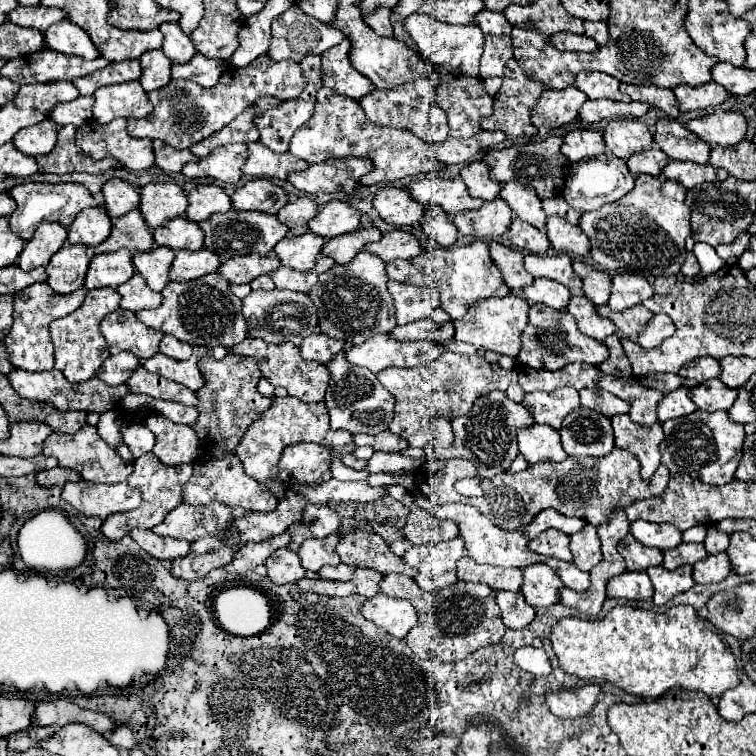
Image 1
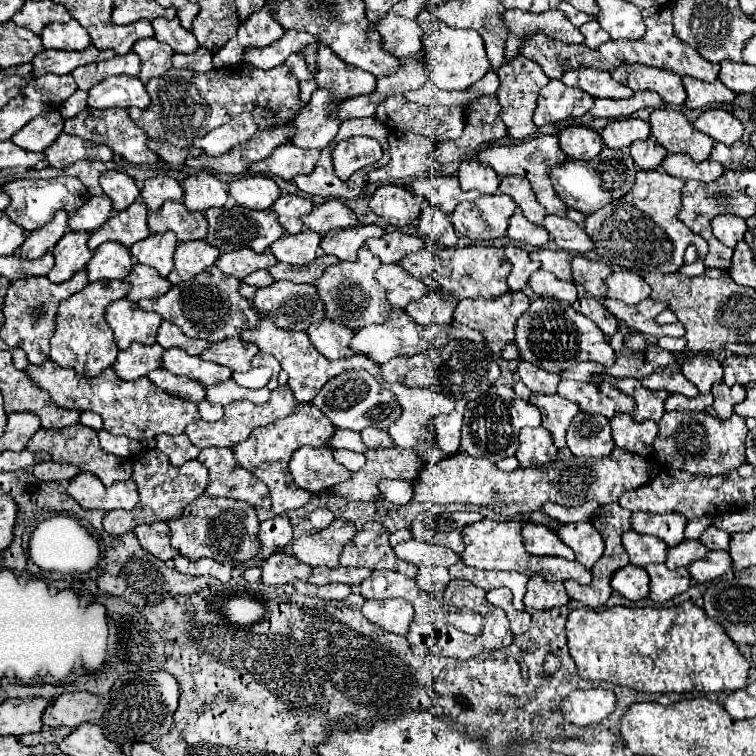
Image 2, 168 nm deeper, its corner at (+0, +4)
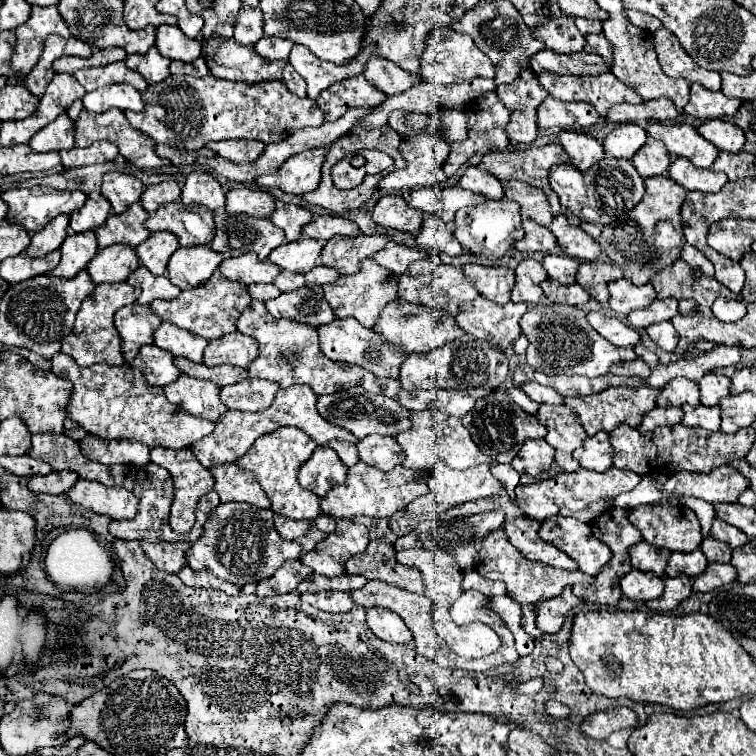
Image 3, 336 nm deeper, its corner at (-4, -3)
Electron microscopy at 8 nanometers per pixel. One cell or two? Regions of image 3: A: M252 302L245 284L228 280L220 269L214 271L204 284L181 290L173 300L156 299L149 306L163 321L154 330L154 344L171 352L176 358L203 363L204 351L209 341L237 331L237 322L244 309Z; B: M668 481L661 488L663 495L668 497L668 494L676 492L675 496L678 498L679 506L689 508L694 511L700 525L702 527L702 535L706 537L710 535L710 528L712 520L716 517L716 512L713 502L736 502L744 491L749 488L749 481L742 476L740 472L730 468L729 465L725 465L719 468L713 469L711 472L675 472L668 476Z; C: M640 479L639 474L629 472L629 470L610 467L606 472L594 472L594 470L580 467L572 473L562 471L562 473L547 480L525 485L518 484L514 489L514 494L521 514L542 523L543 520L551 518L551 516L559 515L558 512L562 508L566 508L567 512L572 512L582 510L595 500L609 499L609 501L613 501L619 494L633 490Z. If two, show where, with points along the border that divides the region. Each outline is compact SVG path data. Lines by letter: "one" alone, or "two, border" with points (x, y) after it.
A: two, border (163, 321), (175, 323), (209, 340)
B: two, border (676, 496), (679, 494), (694, 495), (711, 504)
C: one

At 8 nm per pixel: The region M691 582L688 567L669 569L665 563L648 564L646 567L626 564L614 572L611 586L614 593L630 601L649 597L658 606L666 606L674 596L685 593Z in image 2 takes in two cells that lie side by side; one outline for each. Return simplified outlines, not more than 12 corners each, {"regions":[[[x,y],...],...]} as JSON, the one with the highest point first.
{"regions":[[[665,563],[644,567],[649,598],[670,604],[693,582],[688,567]],[[626,564],[613,574],[614,593],[630,601],[649,597],[644,567]]]}

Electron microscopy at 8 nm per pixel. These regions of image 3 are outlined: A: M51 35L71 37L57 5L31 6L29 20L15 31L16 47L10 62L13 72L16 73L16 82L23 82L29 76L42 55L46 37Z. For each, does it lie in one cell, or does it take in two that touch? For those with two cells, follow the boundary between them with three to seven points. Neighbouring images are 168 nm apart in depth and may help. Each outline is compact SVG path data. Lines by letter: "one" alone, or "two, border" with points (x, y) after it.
A: one

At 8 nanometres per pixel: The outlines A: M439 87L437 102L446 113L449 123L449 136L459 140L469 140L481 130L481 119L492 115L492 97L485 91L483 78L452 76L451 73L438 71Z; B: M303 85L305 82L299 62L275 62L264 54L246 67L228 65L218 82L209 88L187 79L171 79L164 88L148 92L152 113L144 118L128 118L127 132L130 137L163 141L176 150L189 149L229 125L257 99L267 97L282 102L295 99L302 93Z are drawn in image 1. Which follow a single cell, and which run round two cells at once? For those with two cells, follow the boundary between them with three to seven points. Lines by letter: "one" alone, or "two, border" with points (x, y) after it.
A: one
B: one

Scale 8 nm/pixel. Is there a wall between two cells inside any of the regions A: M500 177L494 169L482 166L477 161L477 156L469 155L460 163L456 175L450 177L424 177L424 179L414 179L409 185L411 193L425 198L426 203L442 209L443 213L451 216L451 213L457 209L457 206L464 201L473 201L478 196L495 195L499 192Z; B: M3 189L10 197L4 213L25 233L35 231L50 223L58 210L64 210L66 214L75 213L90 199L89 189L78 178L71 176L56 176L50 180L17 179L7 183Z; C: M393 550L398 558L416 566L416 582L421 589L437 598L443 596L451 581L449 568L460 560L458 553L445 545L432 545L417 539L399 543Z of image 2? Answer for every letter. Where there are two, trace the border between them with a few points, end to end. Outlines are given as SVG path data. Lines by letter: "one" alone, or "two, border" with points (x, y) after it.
A: two, border (456, 174), (459, 185), (464, 190), (476, 190), (481, 195)
B: one
C: one

